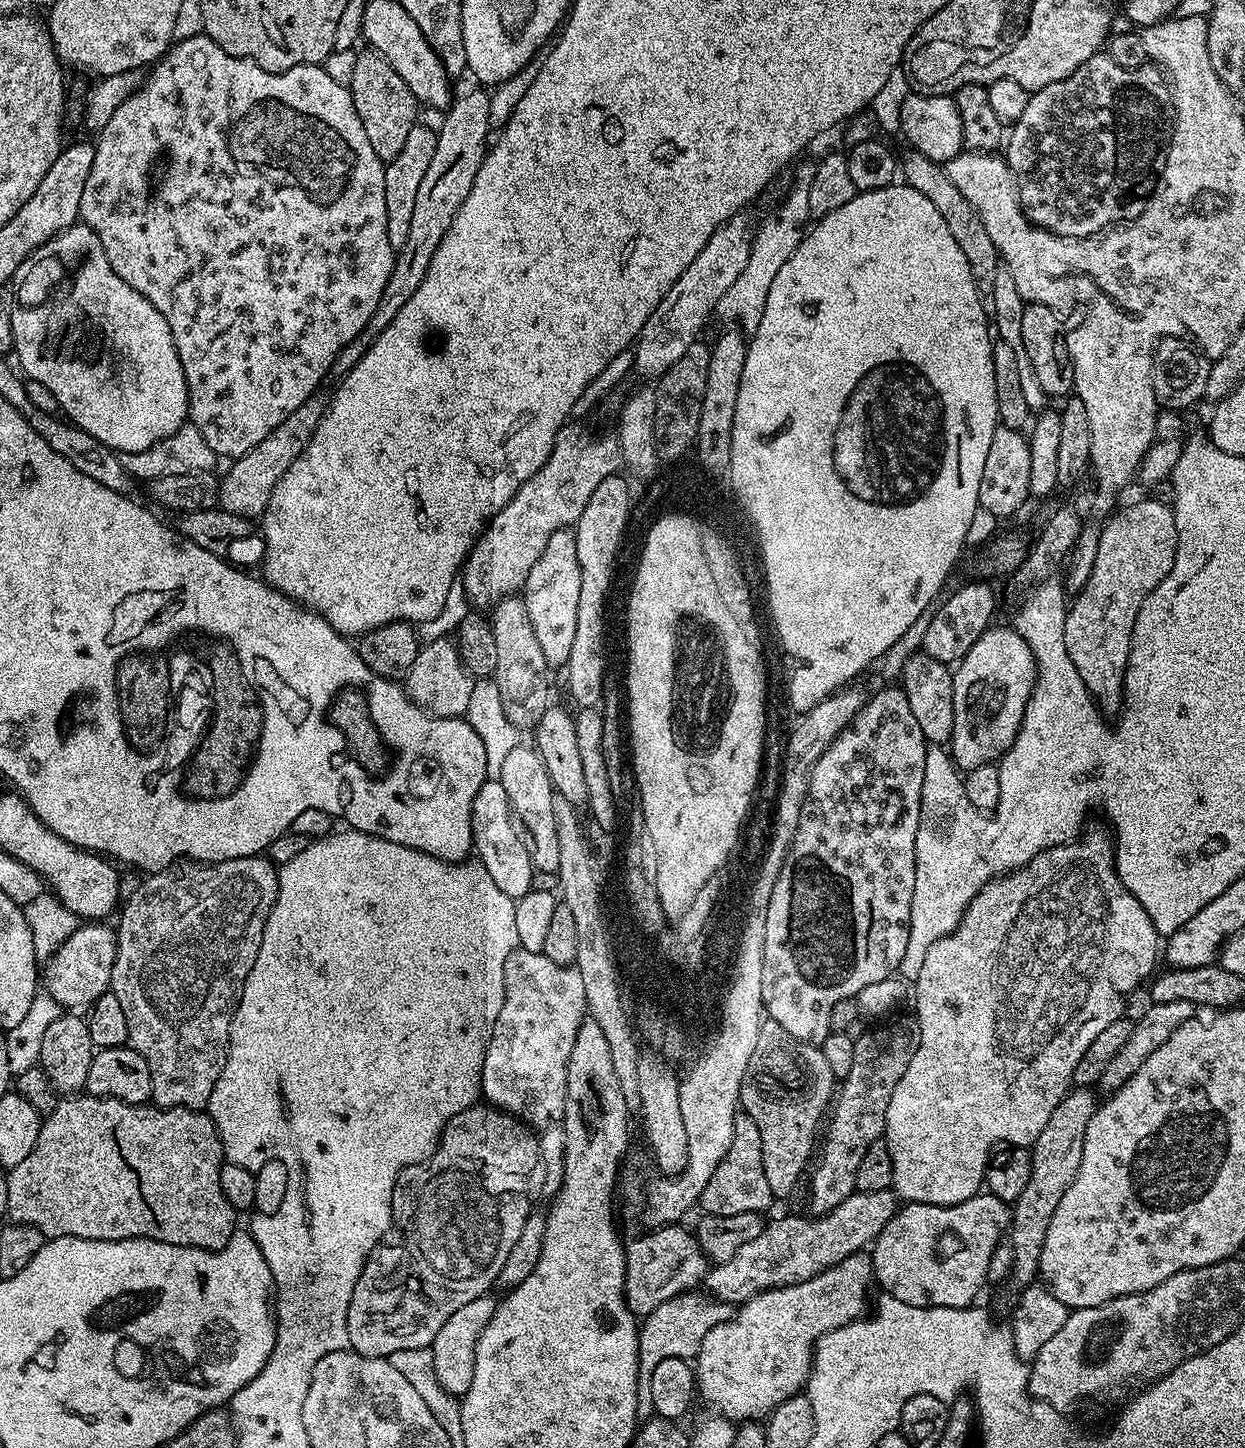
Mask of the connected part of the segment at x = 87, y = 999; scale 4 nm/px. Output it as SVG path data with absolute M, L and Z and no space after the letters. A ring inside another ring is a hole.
M84 922L57 946L42 968L46 995L64 1010L84 1010L112 987L114 958L118 954L116 929L104 922Z

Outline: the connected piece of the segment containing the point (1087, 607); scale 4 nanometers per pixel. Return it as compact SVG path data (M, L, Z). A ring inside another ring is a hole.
M1140 500L1137 504L1117 507L1107 517L1104 529L1096 540L1096 553L1092 556L1092 569L1088 572L1088 581L1080 588L1076 597L1071 597L1066 608L1066 654L1070 654L1070 662L1074 662L1074 670L1082 678L1088 695L1104 714L1121 711L1124 703L1124 675L1128 669L1128 659L1132 649L1134 622L1138 618L1138 610L1142 602L1170 574L1170 566L1174 566L1174 554L1178 546L1178 530L1174 522L1174 514L1167 503L1160 500Z

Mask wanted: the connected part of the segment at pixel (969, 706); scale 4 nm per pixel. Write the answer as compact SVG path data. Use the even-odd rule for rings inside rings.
M989 626L984 631L952 673L950 760L964 774L976 767L996 764L1007 752L1024 721L1024 711L1036 684L1036 659L1030 646L1015 627L996 627Z

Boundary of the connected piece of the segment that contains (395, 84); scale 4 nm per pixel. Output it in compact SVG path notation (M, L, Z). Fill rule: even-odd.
M375 50L357 51L354 62L354 78L346 86L352 94L354 110L358 110L358 118L362 118L362 130L366 130L366 138L370 138L370 146L374 146L374 154L382 161L390 161L402 154L402 142L406 142L406 134L418 122L416 96L402 82L398 70L386 62L381 52Z

